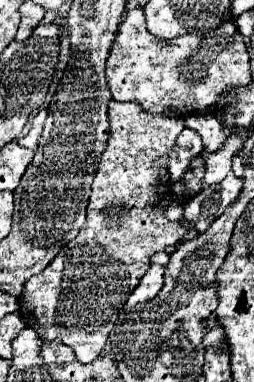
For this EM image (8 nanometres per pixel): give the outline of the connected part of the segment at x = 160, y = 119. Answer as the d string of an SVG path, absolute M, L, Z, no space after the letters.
M111 101L109 123L111 137L91 185L91 199L83 229L43 273L25 283L19 297L19 313L27 321L27 327L35 329L41 339L55 339L69 345L81 363L91 363L103 351L109 331L125 305L125 297L139 285L143 273L151 267L151 255L169 251L173 245L183 243L189 233L181 221L169 221L165 217L167 207L171 205L171 179L167 169L169 153L173 151L177 135L185 129L183 119L143 113L139 103Z

